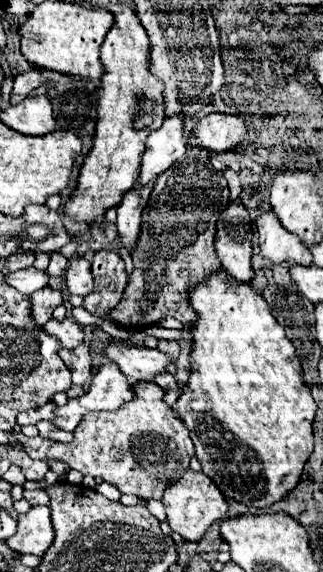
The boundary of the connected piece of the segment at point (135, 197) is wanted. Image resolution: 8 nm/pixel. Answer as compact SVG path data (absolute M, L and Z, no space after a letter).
M153 181L149 185L137 185L125 193L117 207L117 229L119 229L119 239L123 241L125 247L133 249L137 243L137 235L141 231L141 211L147 205L149 193L153 189Z

